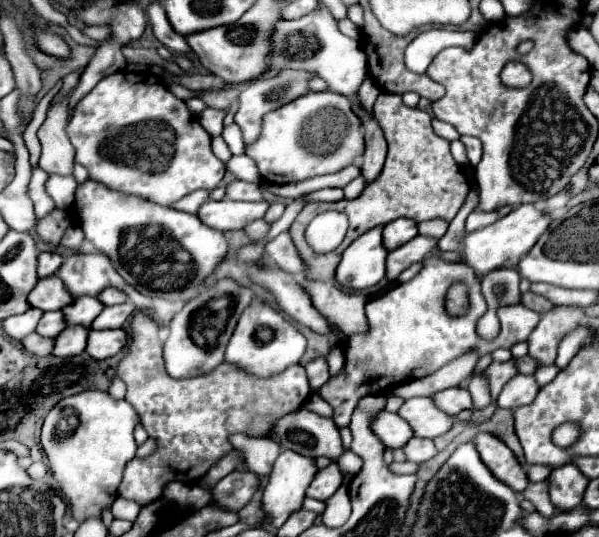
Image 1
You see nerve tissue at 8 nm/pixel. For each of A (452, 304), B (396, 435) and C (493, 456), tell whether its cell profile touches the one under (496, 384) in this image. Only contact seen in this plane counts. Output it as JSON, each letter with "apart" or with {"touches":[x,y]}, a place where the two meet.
{"A":"apart","B":"apart","C":"apart"}

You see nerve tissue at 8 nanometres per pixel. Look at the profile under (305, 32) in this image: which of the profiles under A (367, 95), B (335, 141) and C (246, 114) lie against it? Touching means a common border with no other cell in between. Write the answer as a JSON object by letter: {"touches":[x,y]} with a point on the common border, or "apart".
{"A":{"touches":[361,84]},"B":{"touches":[339,93]},"C":{"touches":[297,69]}}

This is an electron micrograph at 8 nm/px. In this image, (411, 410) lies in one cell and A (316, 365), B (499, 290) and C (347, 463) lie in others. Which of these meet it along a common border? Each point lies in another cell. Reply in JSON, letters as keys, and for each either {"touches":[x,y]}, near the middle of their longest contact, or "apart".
{"A":"apart","B":"apart","C":"apart"}

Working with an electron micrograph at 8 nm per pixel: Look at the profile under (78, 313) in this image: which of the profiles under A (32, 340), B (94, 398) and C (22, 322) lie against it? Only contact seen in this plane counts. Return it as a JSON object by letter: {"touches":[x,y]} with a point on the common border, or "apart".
{"A":"apart","B":"apart","C":"apart"}

